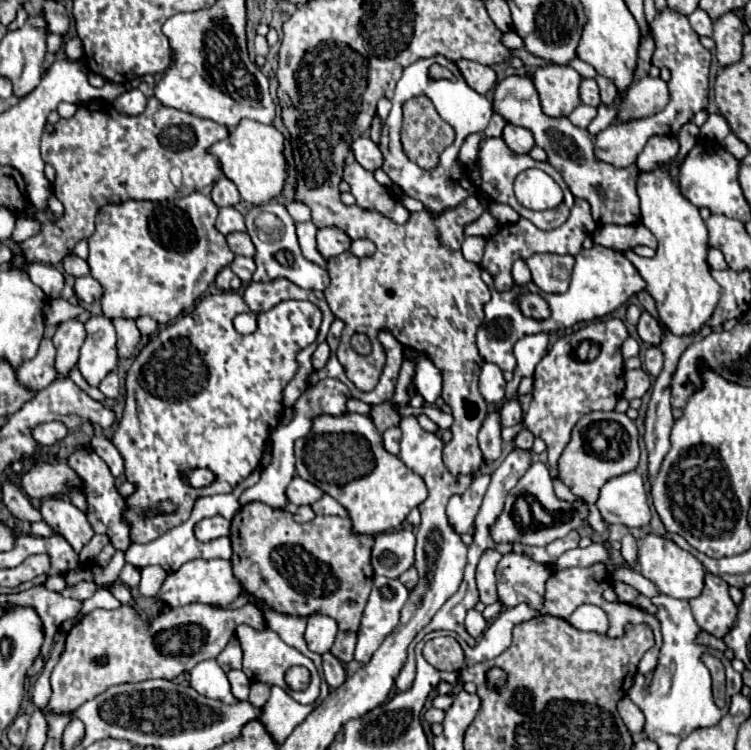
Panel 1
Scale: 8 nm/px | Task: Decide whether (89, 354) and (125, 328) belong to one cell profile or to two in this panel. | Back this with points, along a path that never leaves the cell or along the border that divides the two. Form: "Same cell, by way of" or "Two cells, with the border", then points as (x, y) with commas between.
Two cells, with the border (112, 319), (112, 324), (116, 329), (116, 346), (119, 359)

